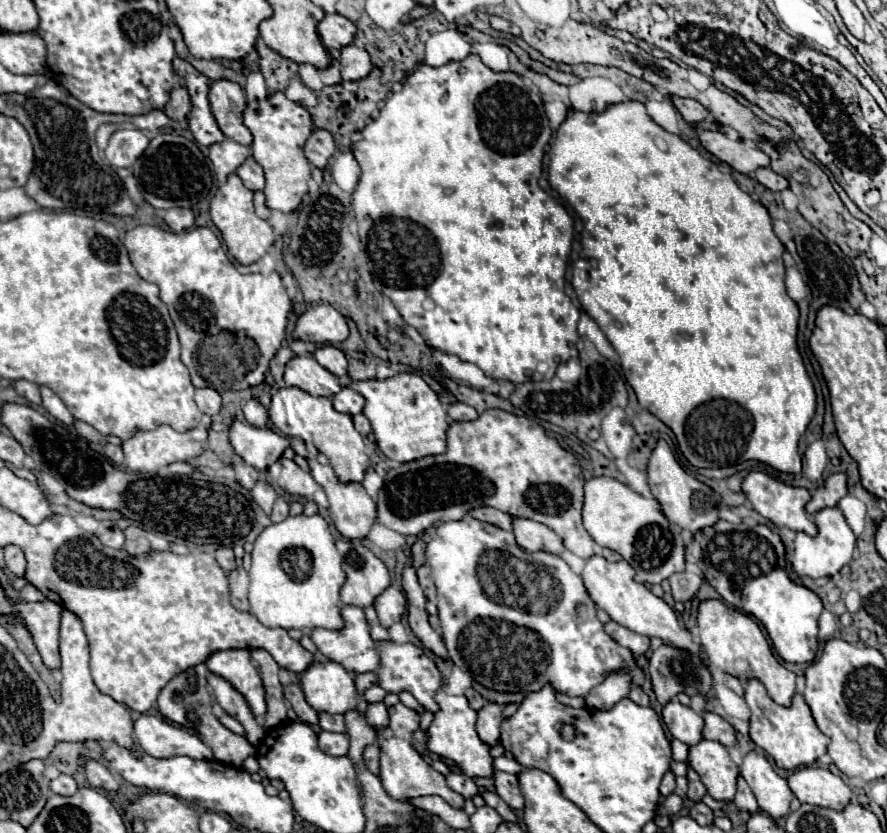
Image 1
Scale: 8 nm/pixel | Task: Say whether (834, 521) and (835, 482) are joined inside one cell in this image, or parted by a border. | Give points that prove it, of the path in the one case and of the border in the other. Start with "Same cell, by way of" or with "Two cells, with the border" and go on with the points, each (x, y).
Two cells, with the border (812, 516), (816, 512), (819, 512), (824, 508), (834, 507), (838, 505)

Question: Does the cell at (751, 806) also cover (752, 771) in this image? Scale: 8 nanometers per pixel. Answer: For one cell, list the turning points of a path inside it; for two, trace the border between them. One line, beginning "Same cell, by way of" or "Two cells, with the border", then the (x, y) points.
Two cells, with the border (740, 772), (742, 773), (742, 776), (746, 779), (748, 786), (752, 789), (752, 792), (754, 793), (756, 800), (758, 801), (759, 811)

